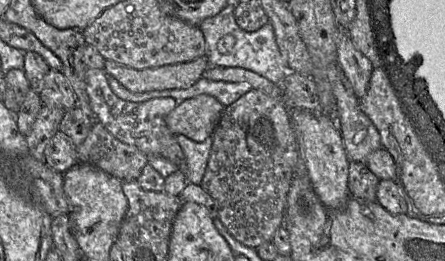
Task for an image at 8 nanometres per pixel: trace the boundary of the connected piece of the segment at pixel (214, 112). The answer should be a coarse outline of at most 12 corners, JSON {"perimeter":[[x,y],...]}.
{"perimeter":[[200,94],[166,115],[174,134],[203,142],[224,106]]}

